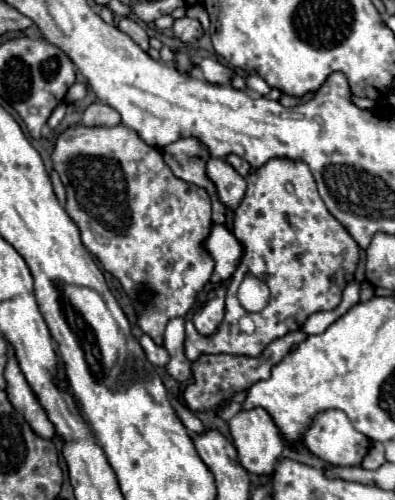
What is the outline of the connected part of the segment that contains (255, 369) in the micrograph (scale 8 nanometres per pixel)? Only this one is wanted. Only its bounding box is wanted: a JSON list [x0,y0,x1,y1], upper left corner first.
[182,330,308,412]

